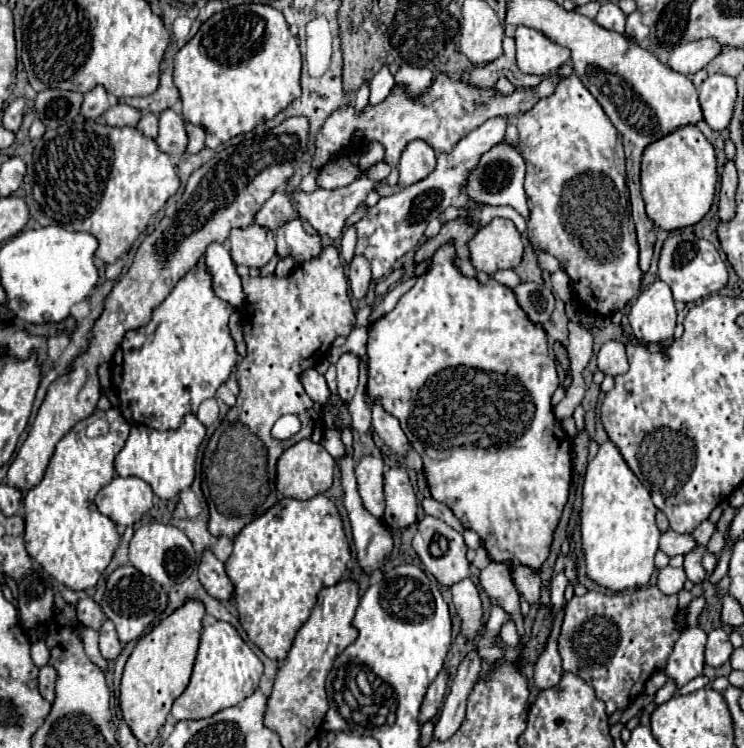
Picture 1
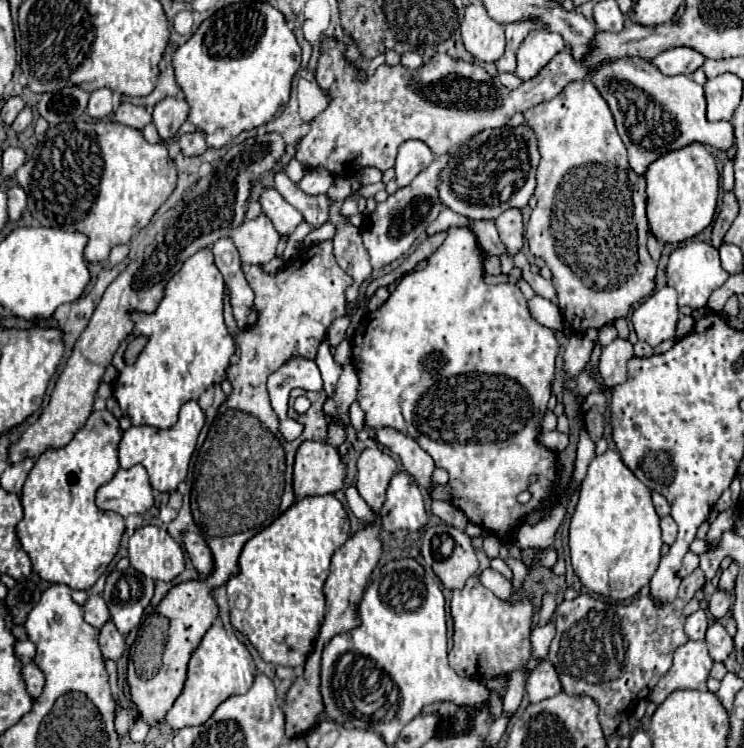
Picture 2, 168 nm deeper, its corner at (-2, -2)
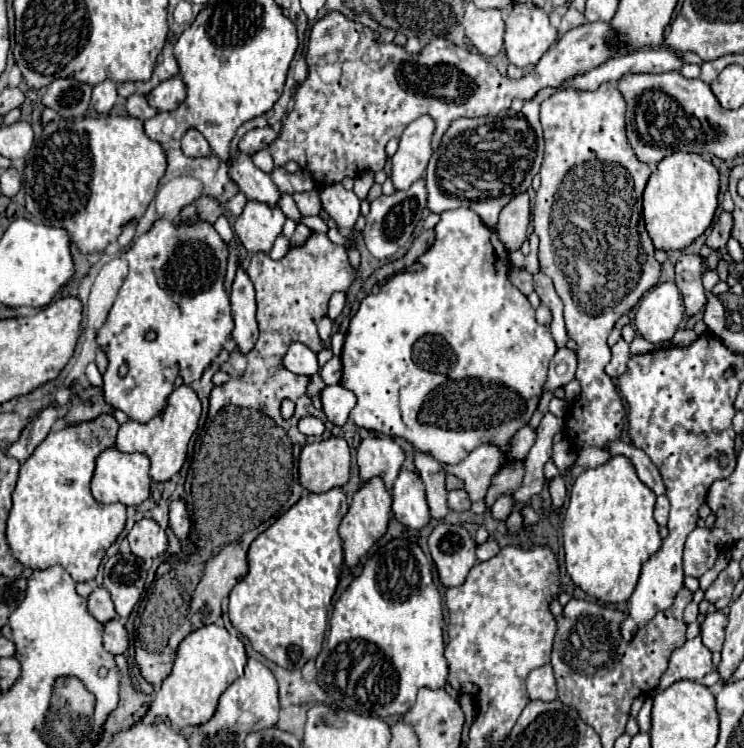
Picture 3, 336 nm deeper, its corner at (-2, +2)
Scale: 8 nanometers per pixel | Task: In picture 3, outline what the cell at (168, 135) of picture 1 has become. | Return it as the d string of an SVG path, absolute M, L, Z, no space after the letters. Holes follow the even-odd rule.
M180 76L164 80L148 94L148 104L158 112L172 112L186 100L186 86Z

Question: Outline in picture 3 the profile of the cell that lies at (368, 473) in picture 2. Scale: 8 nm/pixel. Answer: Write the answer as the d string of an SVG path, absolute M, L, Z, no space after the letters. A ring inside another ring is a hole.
M372 436L362 440L358 446L358 468L362 484L372 480L374 476L380 476L384 486L390 490L400 472L402 462L404 452L392 438Z

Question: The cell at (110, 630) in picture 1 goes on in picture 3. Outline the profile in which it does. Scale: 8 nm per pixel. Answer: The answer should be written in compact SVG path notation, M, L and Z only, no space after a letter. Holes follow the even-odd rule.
M118 618L104 624L104 648L114 656L128 648L128 632Z

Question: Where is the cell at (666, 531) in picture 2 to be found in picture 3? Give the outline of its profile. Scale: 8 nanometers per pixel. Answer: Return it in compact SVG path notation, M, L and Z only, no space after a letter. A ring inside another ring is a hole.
M658 496L656 510L654 510L654 520L658 526L668 526L668 512L670 512L670 502L666 496Z

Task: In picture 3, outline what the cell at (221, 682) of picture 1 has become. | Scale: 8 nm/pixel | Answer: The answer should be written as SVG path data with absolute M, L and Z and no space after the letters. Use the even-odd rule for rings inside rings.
M208 624L194 630L178 648L174 672L162 682L148 714L142 718L144 724L154 724L156 718L166 718L176 730L184 726L198 726L212 718L220 694L244 674L246 650L240 638L228 634L226 628Z

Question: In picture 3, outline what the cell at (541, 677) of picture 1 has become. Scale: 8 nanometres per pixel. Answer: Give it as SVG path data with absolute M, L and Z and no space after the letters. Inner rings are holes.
M544 664L528 674L528 696L530 700L554 700L556 698L556 678L550 664Z

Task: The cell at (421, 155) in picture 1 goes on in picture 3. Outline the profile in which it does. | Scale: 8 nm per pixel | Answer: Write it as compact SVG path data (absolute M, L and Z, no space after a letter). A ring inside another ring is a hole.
M420 116L400 136L400 146L392 156L392 176L390 176L396 190L406 190L426 172L428 160L432 156L430 146L432 132L434 120L430 120L430 116Z

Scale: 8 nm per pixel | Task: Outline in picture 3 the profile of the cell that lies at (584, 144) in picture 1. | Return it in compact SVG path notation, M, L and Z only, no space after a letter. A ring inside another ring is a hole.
M600 84L596 90L576 90L576 88L560 88L556 94L552 94L550 98L546 98L542 104L540 104L540 122L542 122L542 128L544 128L544 140L546 140L546 150L544 150L544 160L542 160L542 168L540 168L540 188L536 192L536 200L534 200L534 234L538 234L540 238L540 248L538 248L538 258L540 258L540 268L546 276L552 278L554 282L554 288L558 292L558 296L562 298L564 302L564 320L566 320L566 332L568 336L576 342L578 346L578 370L576 370L576 380L582 384L582 392L578 396L578 400L572 404L570 412L568 412L568 418L566 418L566 432L568 432L568 438L572 442L572 446L576 450L580 448L586 448L586 446L596 446L596 448L606 448L606 444L610 440L618 440L620 434L622 434L622 418L624 418L624 404L622 404L622 398L612 382L612 378L604 372L604 366L610 362L610 348L606 344L606 338L608 334L612 332L616 320L624 314L630 312L630 308L644 296L644 292L648 292L660 278L660 264L656 262L654 258L654 250L652 246L646 246L642 244L642 238L640 238L640 218L642 218L642 192L646 188L646 182L652 174L650 166L648 164L642 164L628 140L626 140L626 124L624 124L624 112L626 112L626 102L622 100L622 94L616 90L616 84Z

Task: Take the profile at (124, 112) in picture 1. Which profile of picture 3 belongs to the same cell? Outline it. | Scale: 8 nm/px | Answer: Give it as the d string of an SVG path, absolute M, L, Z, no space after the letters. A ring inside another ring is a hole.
M134 94L134 96L128 98L126 110L128 110L128 114L132 118L138 118L138 120L148 120L148 118L152 118L156 114L156 110L146 102L146 98L138 96L138 94Z

